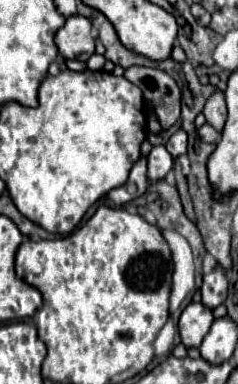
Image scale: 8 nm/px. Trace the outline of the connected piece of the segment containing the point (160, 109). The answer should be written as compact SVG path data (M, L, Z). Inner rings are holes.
M128 67L124 73L130 83L142 89L146 99L154 99L154 111L162 129L170 129L180 119L180 87L156 67Z

